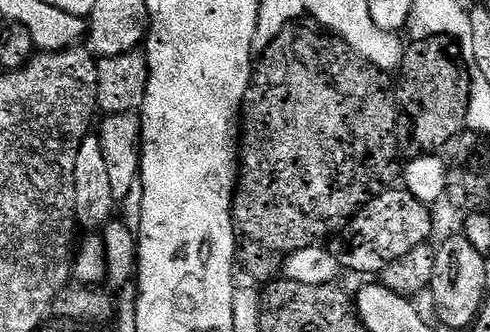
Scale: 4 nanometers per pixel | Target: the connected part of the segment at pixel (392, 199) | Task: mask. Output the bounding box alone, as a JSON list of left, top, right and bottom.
[342,186,432,273]

